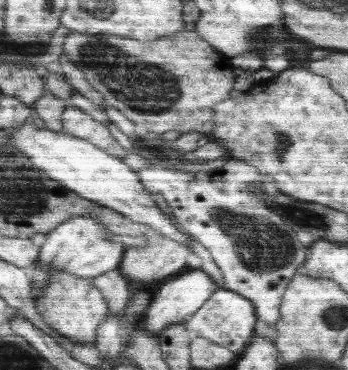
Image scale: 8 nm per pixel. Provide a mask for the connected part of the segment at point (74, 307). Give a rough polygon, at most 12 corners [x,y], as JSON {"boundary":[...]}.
{"boundary":[[51,271],[34,298],[45,325],[95,345],[109,313],[89,277]]}

